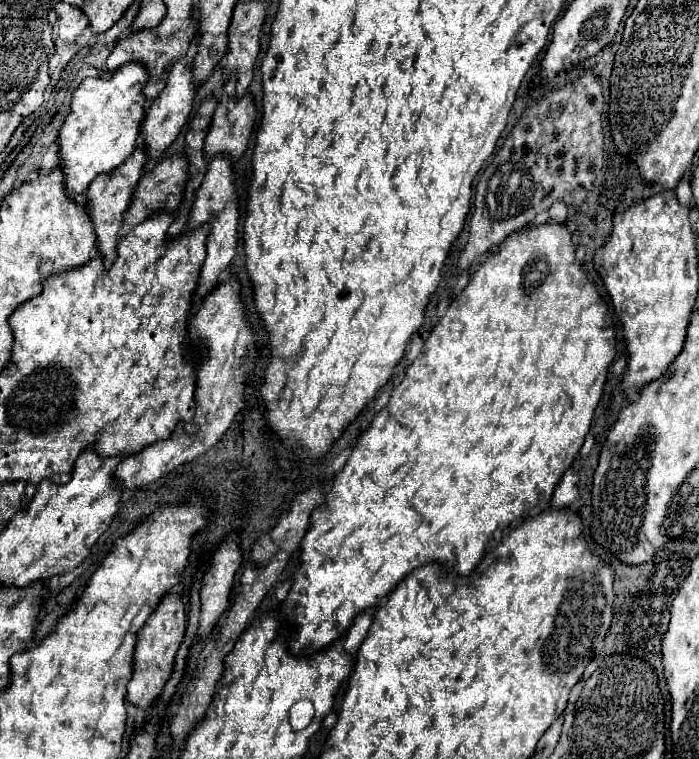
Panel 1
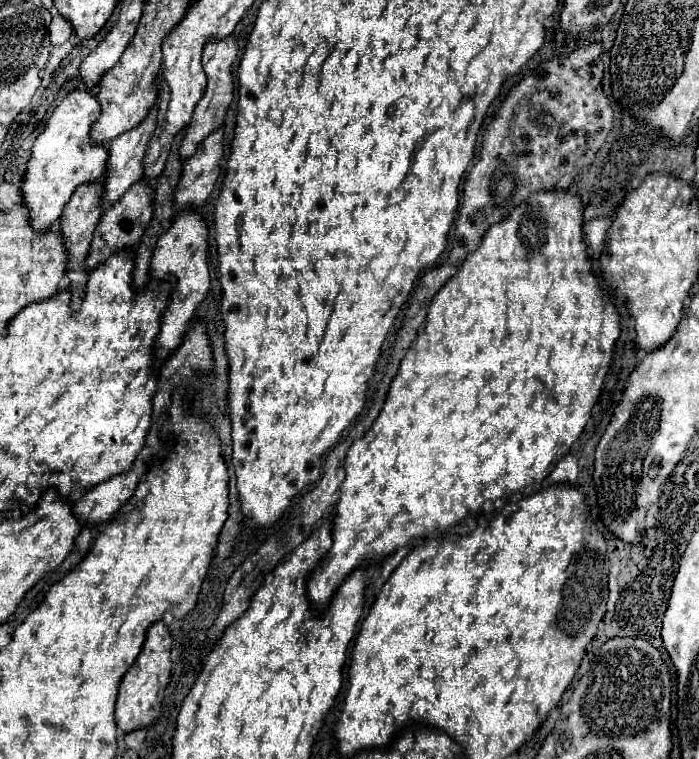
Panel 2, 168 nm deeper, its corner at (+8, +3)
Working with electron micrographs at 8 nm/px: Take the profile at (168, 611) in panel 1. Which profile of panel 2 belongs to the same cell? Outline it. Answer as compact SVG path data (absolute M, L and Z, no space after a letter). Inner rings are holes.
M157 620L151 624L147 630L143 648L135 660L135 664L129 668L129 672L123 676L121 686L119 686L119 698L117 698L117 708L115 708L115 722L123 732L131 732L143 726L153 724L159 714L161 714L161 702L163 702L163 692L171 676L171 634L165 626L163 620Z

